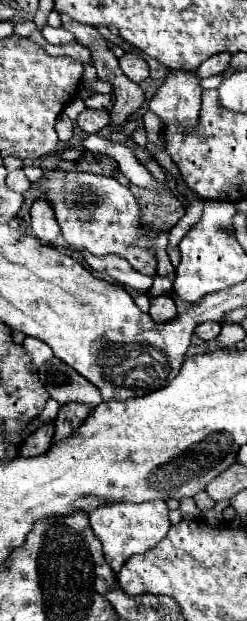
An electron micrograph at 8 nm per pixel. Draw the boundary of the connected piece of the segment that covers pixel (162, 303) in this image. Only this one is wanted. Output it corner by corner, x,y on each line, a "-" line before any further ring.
158,296
150,302
148,314
152,316
152,320
156,324
166,324
166,322
174,320
174,316
178,316
178,310
176,310
176,304
170,296

